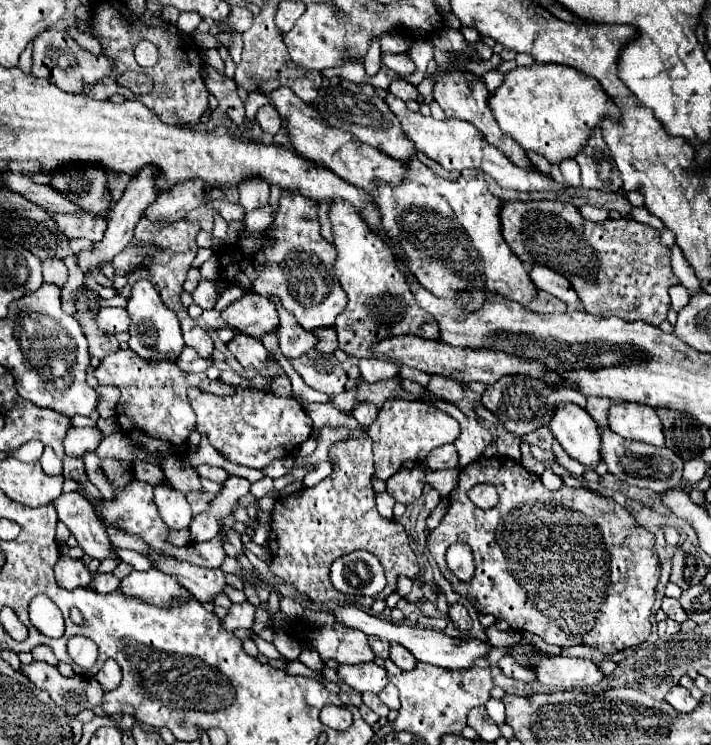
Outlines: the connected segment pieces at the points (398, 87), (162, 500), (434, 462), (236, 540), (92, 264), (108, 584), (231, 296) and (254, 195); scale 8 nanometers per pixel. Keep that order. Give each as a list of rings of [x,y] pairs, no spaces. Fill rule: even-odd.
[[[396,77],[396,79],[390,83],[390,91],[392,91],[396,97],[400,97],[402,101],[418,99],[418,89],[416,89],[416,85],[408,83],[408,81],[402,79],[402,77]]]
[[[168,483],[154,487],[154,501],[158,505],[160,517],[170,529],[184,529],[192,521],[192,509],[186,495]]]
[[[452,443],[444,445],[444,447],[438,447],[436,451],[432,451],[428,455],[428,459],[424,459],[424,463],[436,471],[436,469],[458,469],[460,463],[458,463],[458,451]]]
[[[222,527],[222,529],[226,531],[226,537],[230,537],[228,543],[224,543],[226,555],[238,559],[238,557],[244,553],[244,545],[242,545],[242,541],[240,541],[240,535],[238,535],[234,529],[230,529],[230,527]]]
[[[150,167],[144,169],[140,175],[136,175],[136,177],[130,179],[124,195],[112,205],[112,209],[108,213],[108,229],[104,233],[104,239],[98,241],[98,243],[94,243],[94,247],[90,251],[86,249],[86,251],[80,251],[80,255],[78,255],[78,267],[86,275],[90,275],[92,271],[100,271],[102,265],[110,263],[120,251],[124,251],[124,247],[128,247],[128,243],[134,237],[132,231],[134,231],[138,219],[142,217],[142,211],[156,199],[156,195],[158,195],[158,189],[154,187],[154,171]]]
[[[104,573],[104,575],[98,575],[96,581],[94,581],[94,591],[100,591],[102,595],[106,595],[108,591],[116,591],[116,587],[120,585],[120,581],[112,575],[112,573]]]
[[[230,284],[226,287],[226,290],[221,294],[220,298],[218,298],[214,308],[222,312],[228,305],[241,298],[244,294],[245,292],[240,286]]]
[[[250,179],[240,183],[238,187],[240,191],[240,205],[244,207],[244,211],[254,211],[258,207],[268,205],[268,195],[270,195],[270,187],[266,181],[262,179]]]

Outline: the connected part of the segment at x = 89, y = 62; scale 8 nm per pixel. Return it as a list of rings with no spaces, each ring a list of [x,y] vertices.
[[[48,29],[34,39],[34,55],[32,55],[32,75],[44,77],[52,81],[66,93],[84,93],[86,87],[96,85],[100,79],[108,77],[114,71],[114,59],[106,59],[106,55],[92,55],[84,51],[68,33],[60,33]]]

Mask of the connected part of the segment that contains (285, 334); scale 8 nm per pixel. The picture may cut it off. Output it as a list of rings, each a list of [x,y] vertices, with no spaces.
[[[271,296],[269,299],[274,303],[274,307],[278,311],[278,317],[280,317],[280,327],[278,327],[278,347],[280,347],[280,353],[286,359],[292,361],[292,359],[304,355],[304,351],[312,349],[316,345],[316,337],[314,337],[314,333],[304,331],[296,323],[294,315],[288,315],[288,311],[284,311],[284,307],[277,297]]]

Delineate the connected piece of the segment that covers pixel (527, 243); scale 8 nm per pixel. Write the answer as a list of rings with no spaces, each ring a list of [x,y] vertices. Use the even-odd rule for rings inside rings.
[[[562,201],[504,203],[500,209],[500,225],[504,241],[512,253],[526,265],[540,263],[544,267],[560,271],[560,275],[572,283],[588,313],[600,317],[616,315],[624,321],[646,321],[652,325],[662,325],[666,321],[666,311],[670,309],[668,287],[678,283],[678,277],[670,267],[670,249],[660,243],[660,233],[650,225],[628,217],[592,223],[580,215],[578,207]]]

